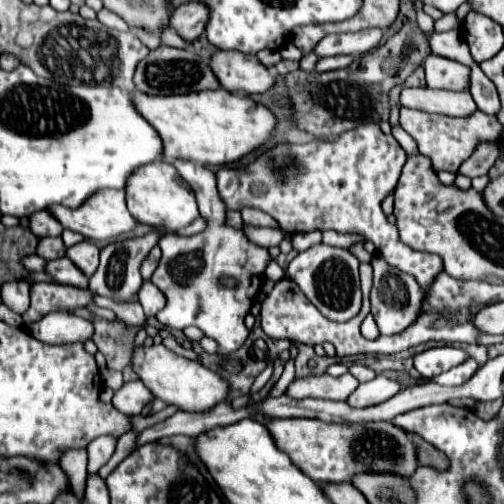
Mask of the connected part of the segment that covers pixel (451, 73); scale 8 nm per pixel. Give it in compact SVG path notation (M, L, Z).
M431 55L425 63L425 79L429 89L447 89L447 91L467 91L471 85L471 69L463 63Z

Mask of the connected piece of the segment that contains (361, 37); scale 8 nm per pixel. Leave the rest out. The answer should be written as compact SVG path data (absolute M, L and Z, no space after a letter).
M365 29L363 33L341 33L329 35L321 39L313 53L317 57L331 57L331 55L365 55L371 49L379 47L383 37L381 29Z

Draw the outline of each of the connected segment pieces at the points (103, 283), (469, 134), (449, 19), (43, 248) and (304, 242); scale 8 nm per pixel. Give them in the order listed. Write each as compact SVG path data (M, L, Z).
M149 233L149 235L137 237L137 239L109 243L101 251L101 263L99 263L99 269L95 271L95 275L89 279L89 289L95 295L103 295L103 297L109 297L115 301L129 301L131 297L135 297L141 283L143 283L141 273L139 273L139 265L147 257L147 253L157 245L157 241L159 241L159 235Z
M401 107L399 123L419 143L421 155L431 159L431 167L435 173L439 173L439 171L457 173L459 165L473 153L473 149L479 141L497 141L499 133L503 129L499 125L497 117L487 115L483 111L475 111L469 117L449 117L449 115L425 113L425 111Z
M447 13L435 21L435 31L451 31L451 29L459 29L457 13Z
M43 237L43 239L39 239L39 245L37 245L37 251L35 253L39 257L43 257L45 261L59 259L59 257L65 255L63 239L61 237Z
M313 231L313 233L297 233L291 239L291 245L293 245L295 251L305 251L311 245L317 245L317 243L321 243L321 233L319 231Z

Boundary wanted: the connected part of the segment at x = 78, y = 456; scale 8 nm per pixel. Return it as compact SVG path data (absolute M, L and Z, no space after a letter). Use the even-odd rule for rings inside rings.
M67 449L59 459L63 471L71 477L71 489L77 499L85 497L87 483L87 449Z

